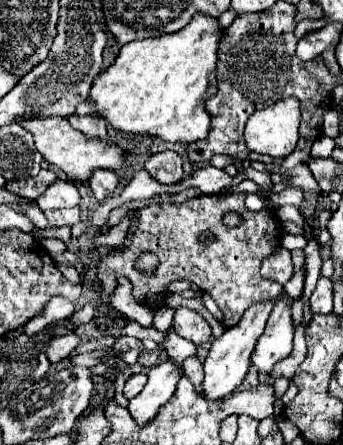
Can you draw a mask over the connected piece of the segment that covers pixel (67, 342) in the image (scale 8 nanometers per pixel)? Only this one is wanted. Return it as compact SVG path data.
M70 332L62 338L56 338L48 344L48 358L50 362L60 362L62 358L66 358L78 344L80 344L80 334L78 332Z

